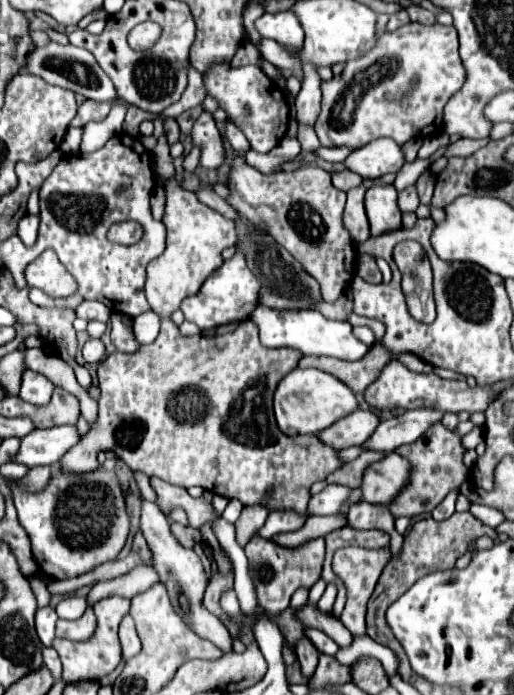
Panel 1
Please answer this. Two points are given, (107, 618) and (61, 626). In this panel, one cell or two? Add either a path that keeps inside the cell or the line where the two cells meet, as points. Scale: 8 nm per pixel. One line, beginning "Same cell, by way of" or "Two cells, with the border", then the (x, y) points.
Two cells, with the border (55, 638), (66, 638), (77, 642), (88, 641), (88, 639), (90, 639), (90, 637), (94, 635), (96, 627), (98, 626), (98, 620), (93, 606)

